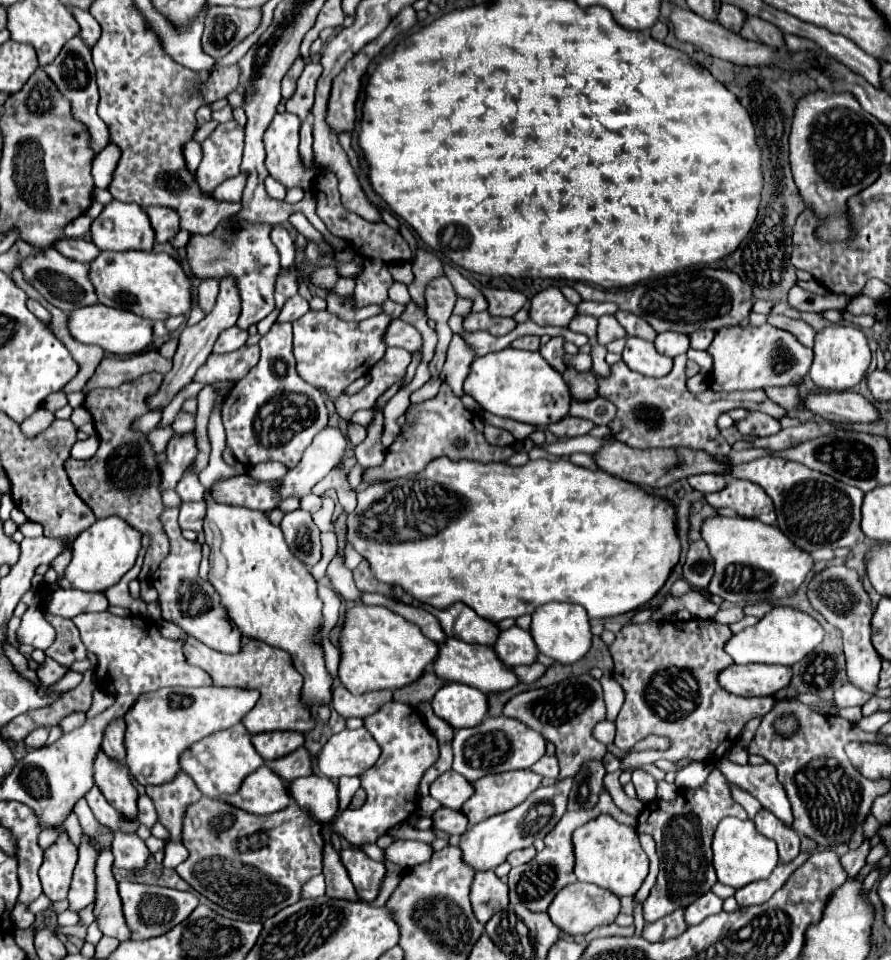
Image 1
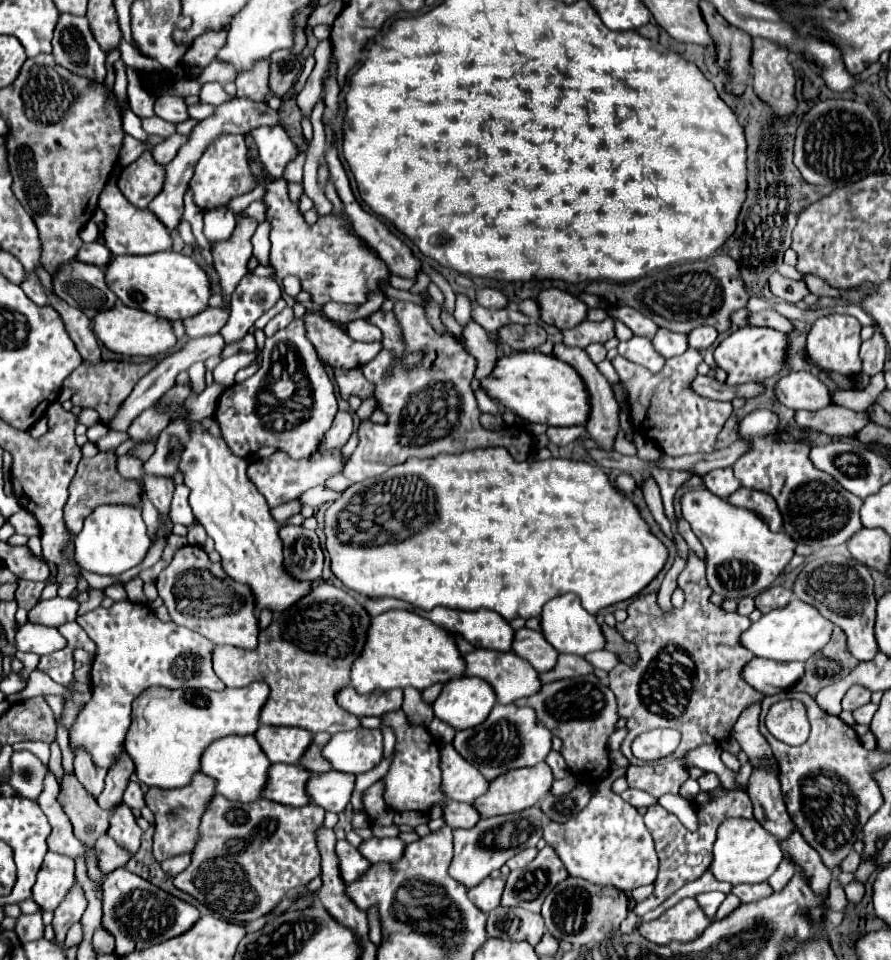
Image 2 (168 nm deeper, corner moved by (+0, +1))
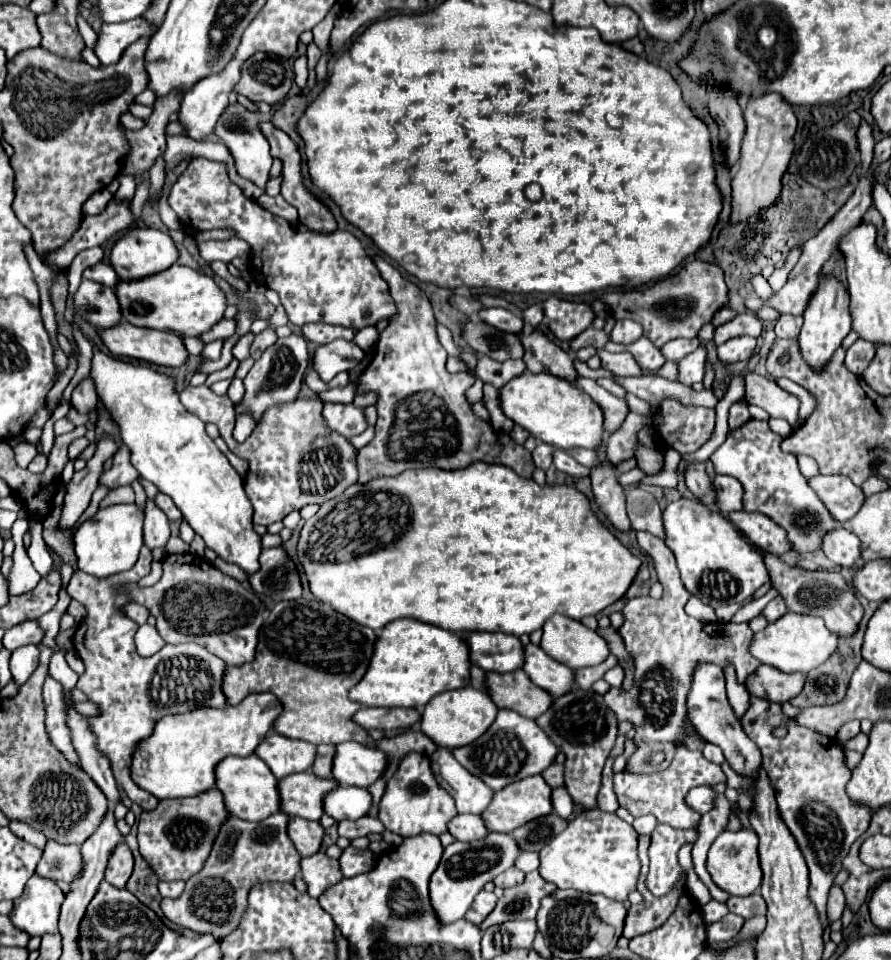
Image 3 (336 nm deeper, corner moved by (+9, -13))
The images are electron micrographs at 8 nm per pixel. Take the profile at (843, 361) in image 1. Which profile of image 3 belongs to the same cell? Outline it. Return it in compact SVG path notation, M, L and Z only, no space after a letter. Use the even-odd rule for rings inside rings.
M828 276L824 280L820 280L820 286L814 292L814 296L812 296L812 300L810 300L810 304L808 304L806 312L804 312L804 326L802 326L802 332L798 336L800 354L802 354L804 362L814 372L822 372L824 370L824 366L832 360L834 352L840 348L842 340L852 330L848 304L850 304L850 298L848 298L844 286L834 276Z

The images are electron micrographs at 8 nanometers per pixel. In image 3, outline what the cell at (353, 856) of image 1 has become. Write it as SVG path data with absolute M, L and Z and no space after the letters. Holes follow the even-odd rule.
M318 852L310 858L302 858L302 878L308 884L308 894L312 898L322 896L326 888L338 884L338 880L340 882L344 880L340 862L326 856L326 852Z

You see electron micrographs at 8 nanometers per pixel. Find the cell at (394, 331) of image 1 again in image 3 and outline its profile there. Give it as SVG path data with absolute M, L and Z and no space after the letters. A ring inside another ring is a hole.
M334 340L316 350L312 358L312 366L318 370L322 380L332 380L338 372L346 372L354 368L364 358L364 350L352 340Z

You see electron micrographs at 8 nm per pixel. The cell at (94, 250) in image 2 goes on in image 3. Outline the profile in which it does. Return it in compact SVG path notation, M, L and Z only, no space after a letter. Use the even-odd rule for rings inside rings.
M98 262L98 264L90 266L90 268L86 268L84 278L100 282L100 284L110 286L110 288L114 288L114 284L118 282L118 276L114 276L114 268L110 264L106 264L106 262Z

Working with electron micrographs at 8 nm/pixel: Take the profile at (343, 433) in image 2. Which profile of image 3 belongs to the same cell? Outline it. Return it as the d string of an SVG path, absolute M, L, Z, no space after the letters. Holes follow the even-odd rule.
M324 404L322 412L326 424L330 430L338 432L344 438L352 438L356 434L362 434L368 426L364 420L364 410L356 408L352 404Z

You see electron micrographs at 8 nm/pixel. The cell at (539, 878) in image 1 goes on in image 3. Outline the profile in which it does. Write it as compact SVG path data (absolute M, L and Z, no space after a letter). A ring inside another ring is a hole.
M538 870L528 872L522 884L504 890L502 898L498 898L496 908L488 914L480 928L486 930L488 926L502 924L508 920L532 920L540 908L540 900L554 890L556 886L546 882Z

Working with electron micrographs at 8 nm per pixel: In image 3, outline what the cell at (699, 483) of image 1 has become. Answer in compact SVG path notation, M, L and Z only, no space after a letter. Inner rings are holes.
M716 476L714 478L714 492L716 492L716 508L720 512L742 510L742 484L730 476Z

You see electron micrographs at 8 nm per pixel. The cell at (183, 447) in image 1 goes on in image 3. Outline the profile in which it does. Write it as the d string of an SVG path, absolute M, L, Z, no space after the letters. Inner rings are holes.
M148 500L146 512L144 512L144 544L150 548L166 546L170 538L170 522L166 520L164 512Z

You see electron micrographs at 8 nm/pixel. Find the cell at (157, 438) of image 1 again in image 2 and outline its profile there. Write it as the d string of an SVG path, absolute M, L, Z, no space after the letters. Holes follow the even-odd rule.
M121 456L117 460L117 472L127 478L127 480L139 480L141 478L141 460L137 460L135 456Z

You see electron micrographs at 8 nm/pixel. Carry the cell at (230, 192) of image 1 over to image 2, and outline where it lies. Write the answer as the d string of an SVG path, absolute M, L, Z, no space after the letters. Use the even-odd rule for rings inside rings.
M213 208L205 212L205 236L209 242L223 242L235 230L235 214L227 208Z

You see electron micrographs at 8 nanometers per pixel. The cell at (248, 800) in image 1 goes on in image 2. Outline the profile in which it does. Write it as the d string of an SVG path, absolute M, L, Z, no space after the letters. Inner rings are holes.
M271 764L263 796L287 806L305 806L309 804L305 792L307 778L311 778L311 772L299 764Z

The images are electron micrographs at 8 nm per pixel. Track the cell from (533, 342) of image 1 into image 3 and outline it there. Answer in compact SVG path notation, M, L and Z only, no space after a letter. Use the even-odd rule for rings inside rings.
M476 316L466 322L464 338L468 340L470 348L474 348L476 352L486 354L498 362L524 356L524 346L518 336L502 334L494 328L488 328L488 324L482 324Z

